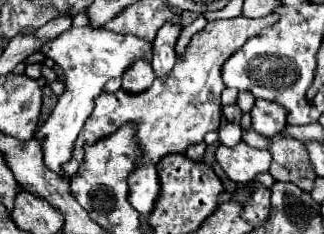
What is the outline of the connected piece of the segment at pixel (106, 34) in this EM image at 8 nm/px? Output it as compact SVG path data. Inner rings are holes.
M89 25L79 29L69 29L61 33L57 39L49 41L41 49L49 59L53 59L65 73L65 87L67 91L59 97L57 107L53 109L47 123L35 133L37 139L43 141L43 159L51 171L63 175L61 165L71 159L71 147L85 123L85 119L93 111L95 97L103 91L103 85L113 79L121 77L135 61L151 61L153 57L153 43L139 39L135 35L121 35L107 29L93 29Z

